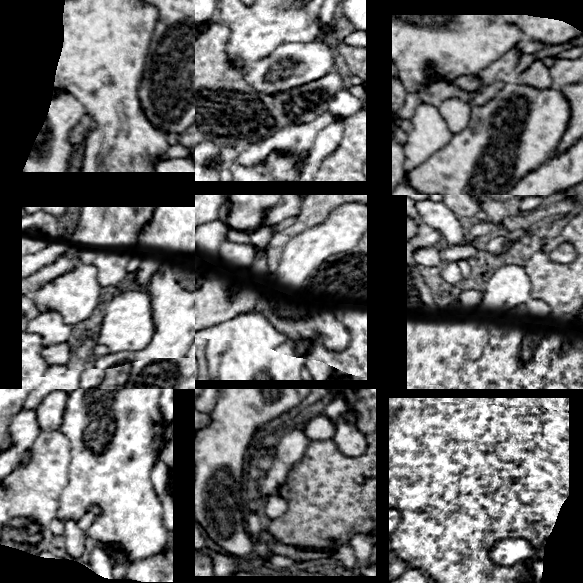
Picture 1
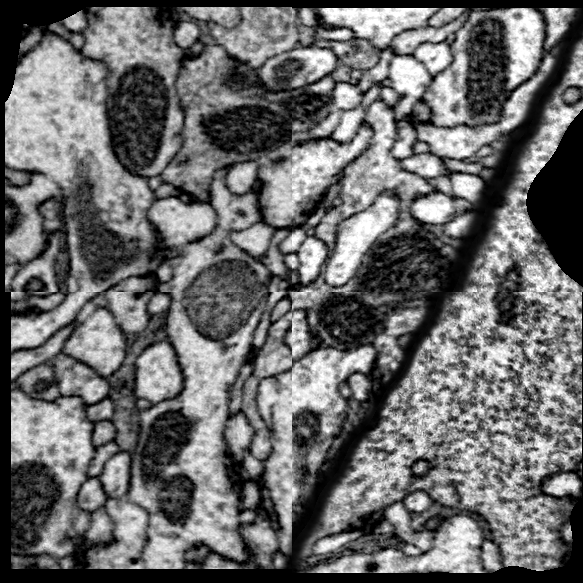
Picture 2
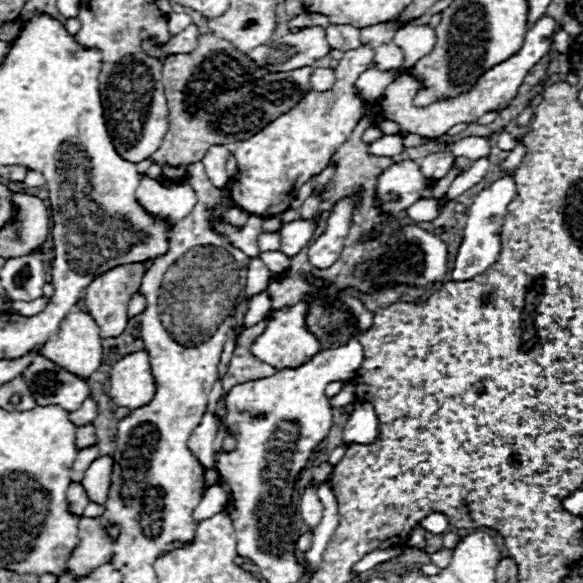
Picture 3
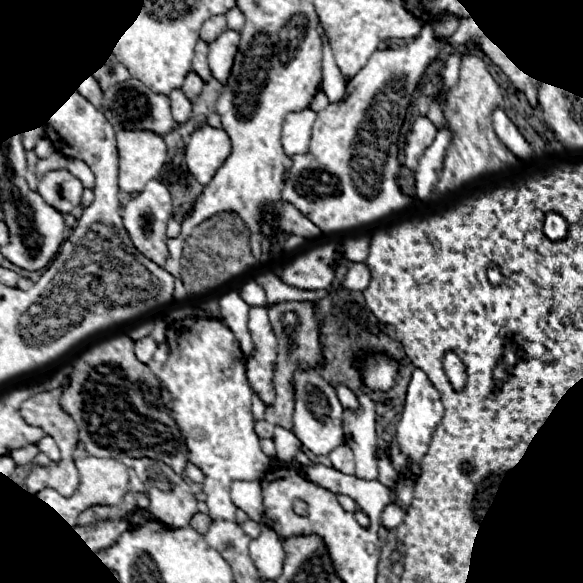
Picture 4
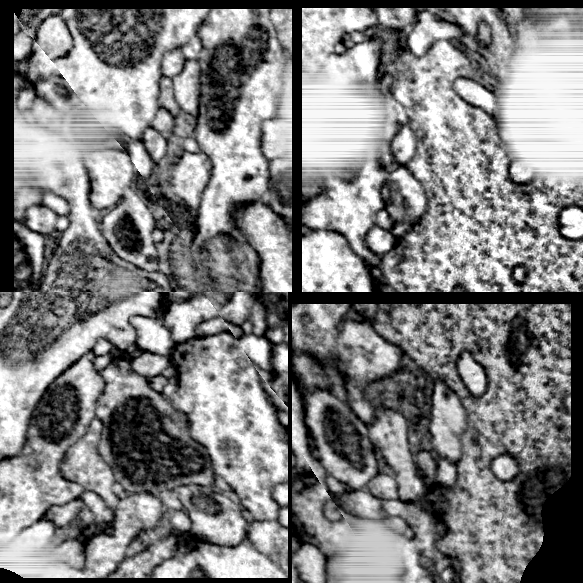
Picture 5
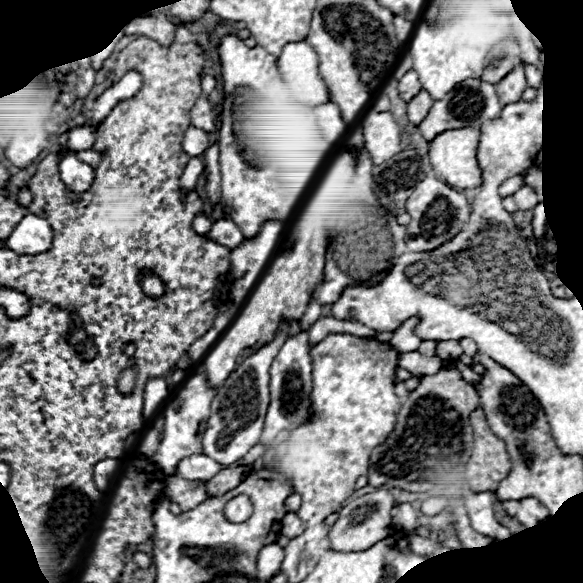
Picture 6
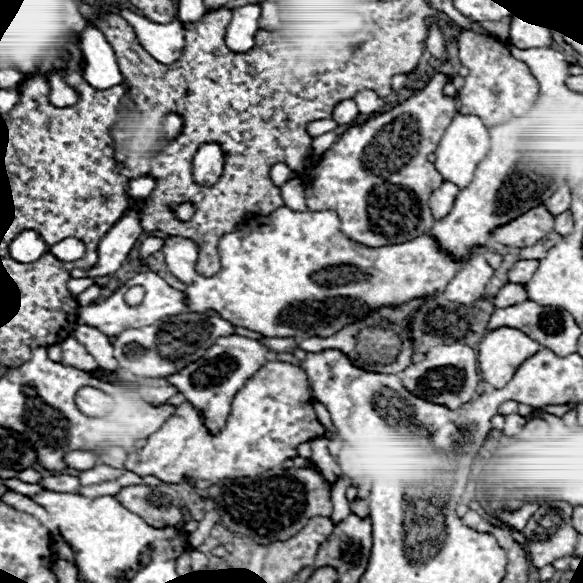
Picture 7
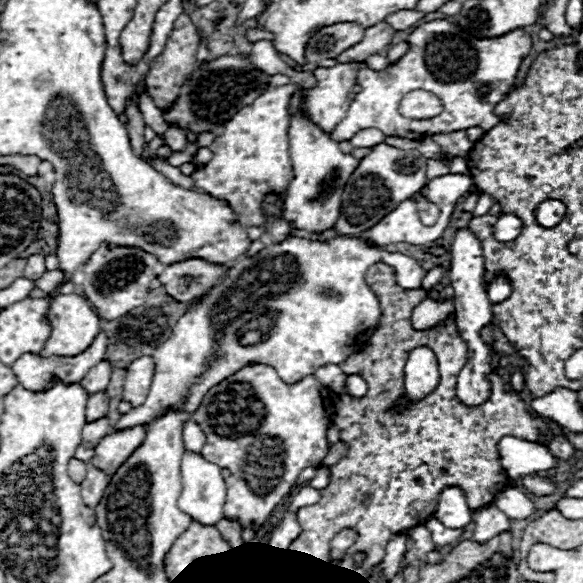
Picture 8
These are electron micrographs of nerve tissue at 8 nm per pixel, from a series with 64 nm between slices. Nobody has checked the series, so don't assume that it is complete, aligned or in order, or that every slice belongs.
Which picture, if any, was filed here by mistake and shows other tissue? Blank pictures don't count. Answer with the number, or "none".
none

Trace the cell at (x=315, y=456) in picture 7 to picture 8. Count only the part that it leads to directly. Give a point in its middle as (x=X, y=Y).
(x=176, y=138)

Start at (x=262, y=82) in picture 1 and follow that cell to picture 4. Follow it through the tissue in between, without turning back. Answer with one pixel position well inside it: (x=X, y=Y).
(x=172, y=500)

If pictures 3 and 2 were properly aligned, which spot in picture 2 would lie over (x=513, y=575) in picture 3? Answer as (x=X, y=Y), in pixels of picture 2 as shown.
(x=499, y=559)

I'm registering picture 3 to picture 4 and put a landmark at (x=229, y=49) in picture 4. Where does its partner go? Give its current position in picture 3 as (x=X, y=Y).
(x=102, y=480)

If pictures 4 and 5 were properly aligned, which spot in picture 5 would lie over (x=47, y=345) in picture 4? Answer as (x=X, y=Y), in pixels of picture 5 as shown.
(x=37, y=354)

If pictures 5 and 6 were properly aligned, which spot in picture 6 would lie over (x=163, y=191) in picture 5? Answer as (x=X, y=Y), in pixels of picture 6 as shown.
(x=412, y=147)

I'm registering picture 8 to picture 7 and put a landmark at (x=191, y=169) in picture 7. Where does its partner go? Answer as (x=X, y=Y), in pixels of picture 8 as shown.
(x=436, y=357)

